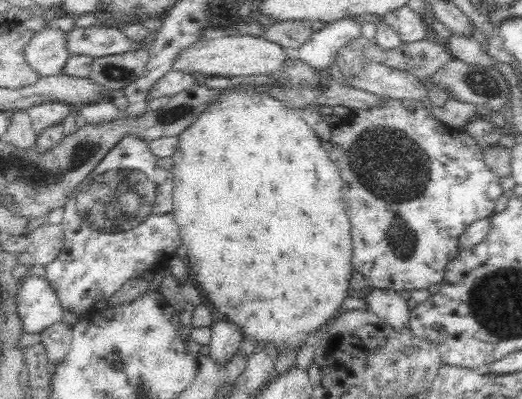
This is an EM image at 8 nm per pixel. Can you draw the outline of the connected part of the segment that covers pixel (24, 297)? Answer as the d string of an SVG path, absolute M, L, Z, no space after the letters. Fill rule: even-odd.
M28 276L17 290L17 312L25 332L40 334L63 319L63 306L45 277Z

